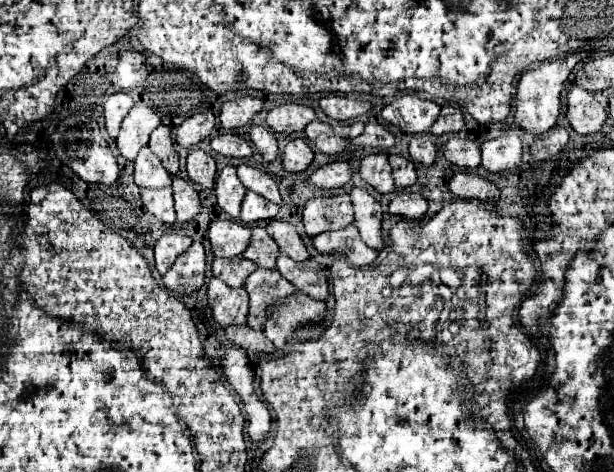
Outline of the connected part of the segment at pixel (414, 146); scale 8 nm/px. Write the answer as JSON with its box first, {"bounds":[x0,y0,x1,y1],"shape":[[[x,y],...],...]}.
{"bounds":[410,133,436,165],"shape":[[[426,133],[422,135],[414,135],[412,141],[410,141],[410,157],[418,163],[424,163],[424,165],[432,165],[434,159],[436,159],[436,147],[434,143],[428,139]]]}

